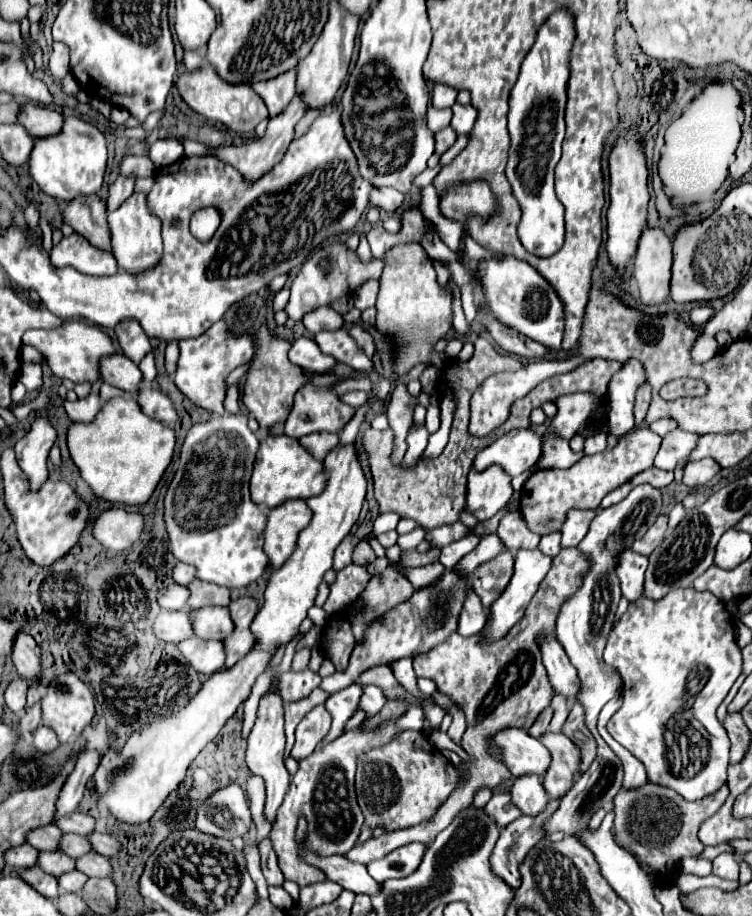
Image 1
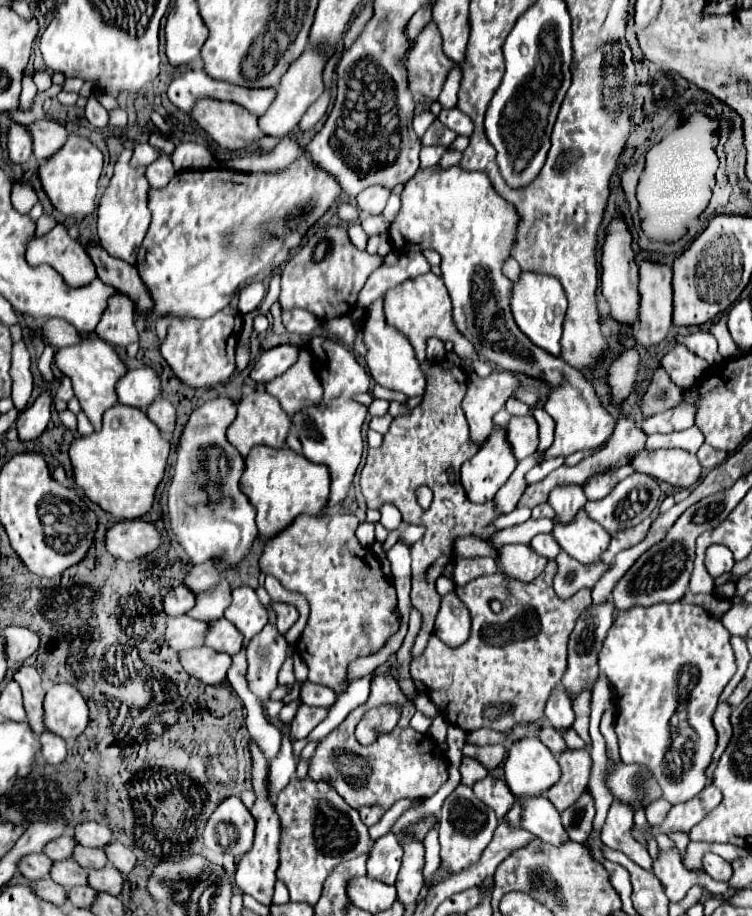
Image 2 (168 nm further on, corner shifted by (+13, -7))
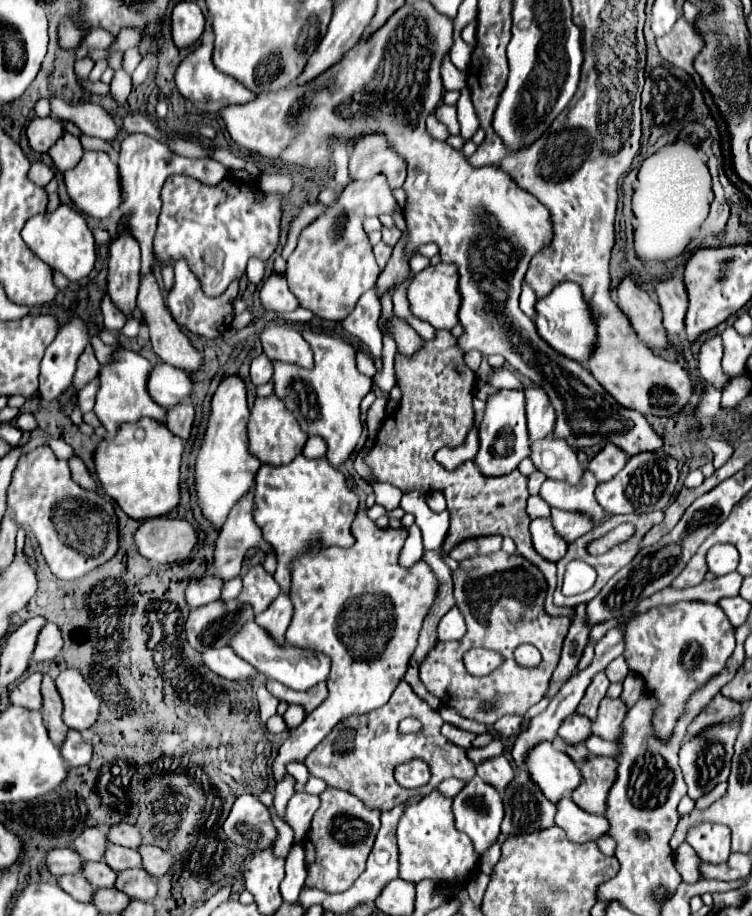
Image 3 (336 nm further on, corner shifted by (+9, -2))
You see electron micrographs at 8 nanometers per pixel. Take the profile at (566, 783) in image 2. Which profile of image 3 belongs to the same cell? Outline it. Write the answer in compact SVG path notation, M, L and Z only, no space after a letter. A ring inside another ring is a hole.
M591 755L583 769L583 785L579 785L571 799L587 813L603 815L607 811L607 791L615 783L615 759Z

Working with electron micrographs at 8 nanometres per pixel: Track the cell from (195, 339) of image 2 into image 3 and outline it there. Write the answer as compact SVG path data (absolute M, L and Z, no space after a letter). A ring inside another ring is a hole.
M179 259L175 263L175 281L173 281L173 289L169 291L167 295L167 305L171 309L171 315L173 319L179 323L179 325L185 325L191 333L197 333L201 337L207 337L207 339L213 339L213 337L221 337L231 321L233 321L233 313L231 313L231 303L233 299L237 297L237 289L239 289L239 281L235 279L231 283L231 287L227 287L227 291L223 291L223 295L217 295L217 297L207 297L201 289L201 283L199 279L195 277L195 273L191 273L191 269L187 267L187 261L185 259Z

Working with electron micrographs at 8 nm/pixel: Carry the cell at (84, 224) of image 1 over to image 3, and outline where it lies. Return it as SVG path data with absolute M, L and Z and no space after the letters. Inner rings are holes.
M145 275L141 277L141 287L139 287L139 297L143 299L143 303L137 303L137 307L143 311L143 319L149 323L149 337L153 343L153 351L163 359L163 363L169 363L177 369L183 369L187 373L195 373L201 369L203 365L203 353L197 351L189 337L185 333L181 333L179 325L175 323L175 319L171 317L171 313L167 311L165 303L163 303L163 295L161 289L157 287L157 281L153 275Z

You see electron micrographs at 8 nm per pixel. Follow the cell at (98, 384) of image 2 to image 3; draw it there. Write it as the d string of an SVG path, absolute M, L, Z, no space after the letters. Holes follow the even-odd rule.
M117 349L113 353L113 363L99 371L101 387L99 387L99 393L97 393L95 413L101 419L101 423L105 425L109 437L115 437L123 423L137 423L143 417L151 417L159 423L165 421L167 409L159 407L151 399L151 395L147 395L147 375L151 373L151 367L153 367L151 361L141 357L139 353L129 351L129 349Z

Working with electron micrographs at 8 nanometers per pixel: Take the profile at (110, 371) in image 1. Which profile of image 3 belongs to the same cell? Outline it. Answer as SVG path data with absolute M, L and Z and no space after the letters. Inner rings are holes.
M167 363L155 365L149 377L149 395L165 409L175 407L183 399L189 399L193 393L193 379Z

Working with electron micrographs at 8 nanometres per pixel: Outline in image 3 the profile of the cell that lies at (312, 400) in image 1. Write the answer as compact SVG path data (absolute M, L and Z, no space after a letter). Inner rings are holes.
M271 323L259 335L263 353L269 359L283 359L287 363L297 363L301 367L313 367L313 353L309 343L301 337L293 325L287 323Z

